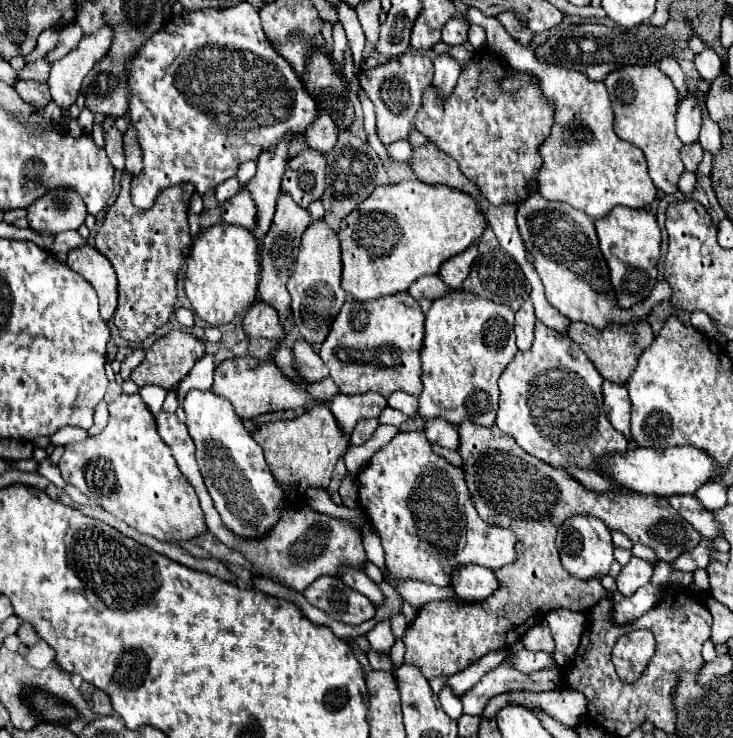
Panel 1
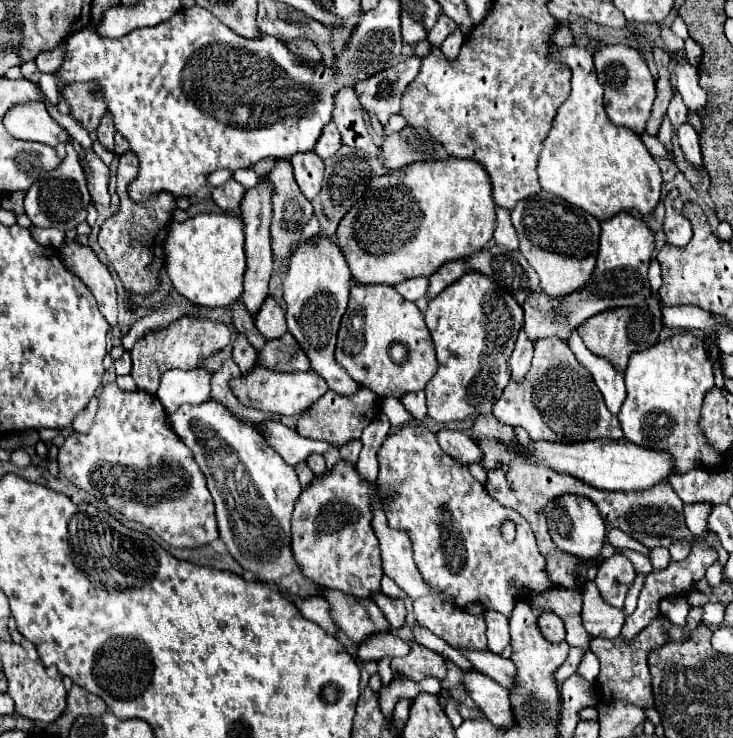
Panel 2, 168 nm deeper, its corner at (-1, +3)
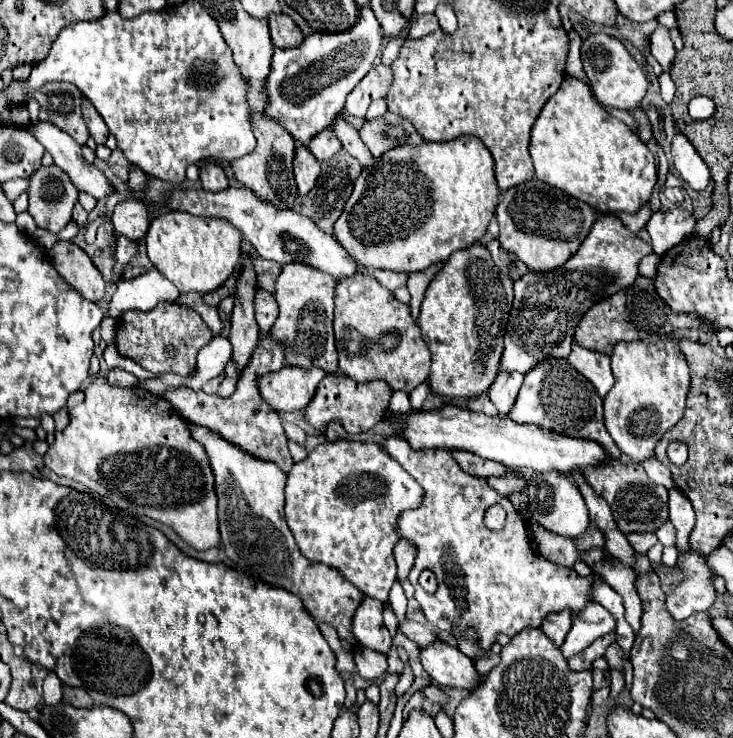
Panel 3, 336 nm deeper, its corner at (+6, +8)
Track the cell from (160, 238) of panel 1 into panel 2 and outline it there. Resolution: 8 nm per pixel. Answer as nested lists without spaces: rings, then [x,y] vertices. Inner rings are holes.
[[[127,152],[119,160],[117,168],[117,194],[121,198],[121,212],[107,218],[99,232],[99,246],[105,250],[109,262],[117,270],[123,286],[137,294],[149,294],[157,288],[157,274],[163,268],[163,242],[167,238],[171,212],[175,210],[175,196],[169,192],[157,192],[151,200],[135,204],[127,192],[129,184],[137,178],[139,164],[133,152]]]

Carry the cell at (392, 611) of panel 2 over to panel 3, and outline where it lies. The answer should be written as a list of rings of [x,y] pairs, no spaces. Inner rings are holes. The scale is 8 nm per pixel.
[[[404,619],[402,623],[398,623],[398,631],[402,635],[406,635],[410,641],[414,641],[420,649],[432,645],[438,641],[438,635],[434,631],[430,631],[428,627],[416,623],[416,621],[410,621],[410,619]]]

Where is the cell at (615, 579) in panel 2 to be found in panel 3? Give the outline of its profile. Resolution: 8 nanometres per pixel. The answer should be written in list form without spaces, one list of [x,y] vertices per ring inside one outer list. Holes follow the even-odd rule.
[[[390,435],[390,437],[386,437],[386,439],[382,441],[382,449],[384,449],[392,459],[396,459],[396,461],[404,467],[404,471],[410,473],[410,475],[418,481],[418,485],[424,489],[422,505],[416,507],[416,509],[408,509],[408,511],[404,511],[404,515],[398,517],[398,537],[400,537],[400,539],[408,539],[408,541],[416,547],[416,561],[414,561],[414,567],[412,567],[412,571],[410,571],[410,575],[408,575],[408,581],[414,585],[414,589],[416,589],[416,601],[420,603],[420,607],[422,607],[426,619],[428,619],[434,627],[438,627],[438,629],[442,629],[442,631],[452,631],[452,627],[456,627],[456,629],[474,627],[474,629],[478,631],[478,635],[480,635],[480,645],[488,651],[490,645],[496,641],[496,633],[506,633],[508,637],[512,637],[512,635],[516,635],[518,631],[522,631],[524,627],[540,627],[544,615],[548,615],[548,613],[552,613],[552,611],[556,613],[556,611],[570,609],[572,613],[580,613],[588,603],[592,603],[594,577],[592,577],[592,575],[588,575],[588,577],[580,577],[574,569],[560,567],[560,565],[556,565],[556,563],[544,559],[538,551],[534,551],[534,549],[532,549],[532,543],[530,543],[528,527],[526,527],[526,523],[522,521],[520,513],[514,509],[514,505],[512,505],[506,497],[502,497],[500,493],[496,493],[492,487],[488,487],[488,483],[486,483],[484,479],[478,479],[478,477],[472,477],[472,475],[464,473],[464,471],[458,467],[458,463],[452,459],[450,451],[440,451],[440,449],[432,449],[432,451],[428,451],[428,449],[418,449],[418,451],[416,451],[416,449],[410,447],[410,443],[408,443],[406,439],[402,439],[402,435]],[[496,503],[502,505],[502,507],[506,509],[506,513],[508,513],[508,517],[506,517],[506,527],[504,527],[502,531],[490,531],[490,529],[484,525],[484,521],[482,521],[482,519],[484,519],[484,511],[486,511],[490,505],[496,505]],[[422,569],[430,569],[430,571],[434,571],[436,577],[438,577],[438,591],[436,591],[434,595],[428,595],[428,593],[420,587],[420,583],[418,583],[418,577],[420,577]]]

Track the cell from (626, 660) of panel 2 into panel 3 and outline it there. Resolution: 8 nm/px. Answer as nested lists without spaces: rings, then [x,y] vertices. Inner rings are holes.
[[[612,643],[612,647],[606,649],[604,659],[608,661],[608,667],[610,669],[616,669],[620,673],[624,671],[624,651],[622,651],[622,647],[618,643]]]

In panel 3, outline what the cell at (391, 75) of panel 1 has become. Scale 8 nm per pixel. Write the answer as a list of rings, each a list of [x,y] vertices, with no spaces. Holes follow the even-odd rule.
[[[384,63],[374,65],[374,69],[352,89],[346,99],[346,113],[354,117],[364,117],[372,101],[384,99],[392,87],[392,69]]]

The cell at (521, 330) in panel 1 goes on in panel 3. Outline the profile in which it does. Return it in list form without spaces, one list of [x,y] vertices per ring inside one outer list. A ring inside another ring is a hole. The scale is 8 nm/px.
[[[500,371],[496,381],[494,381],[494,385],[488,389],[488,397],[498,407],[502,417],[508,415],[512,403],[516,401],[516,395],[518,395],[518,389],[522,385],[522,379],[524,379],[522,373]]]

